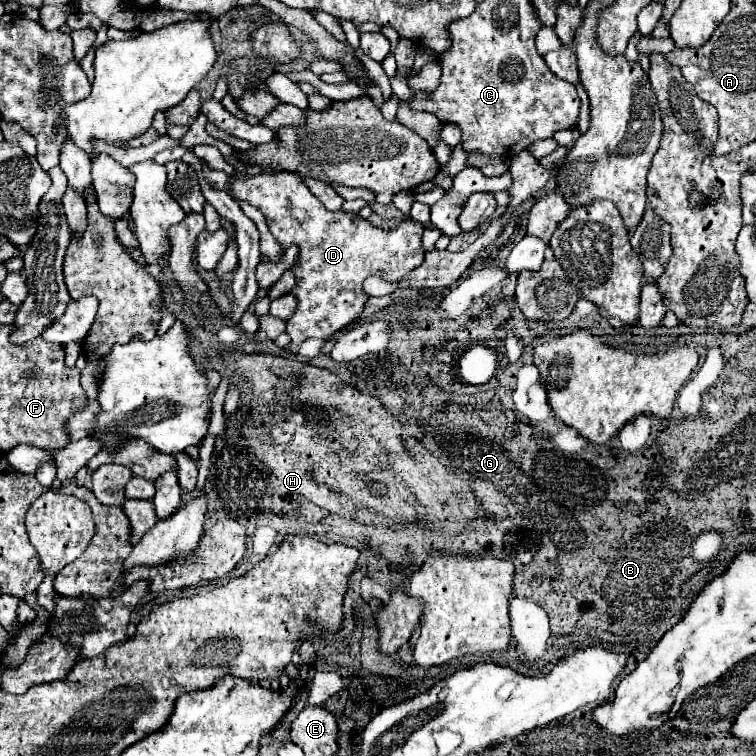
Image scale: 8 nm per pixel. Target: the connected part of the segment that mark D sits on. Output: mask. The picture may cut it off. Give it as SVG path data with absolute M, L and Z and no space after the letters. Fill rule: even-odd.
M204 165L204 173L206 173L208 181L214 181L214 185L218 189L230 191L236 199L256 205L268 219L270 233L276 237L276 241L282 245L282 249L286 249L292 243L296 243L300 247L300 257L292 265L292 271L298 277L296 287L292 289L292 295L298 297L298 309L294 311L292 319L286 321L286 333L292 337L288 351L292 351L292 353L298 353L300 343L310 337L330 339L336 331L340 331L342 327L346 327L348 323L352 323L358 317L358 313L364 307L364 301L368 299L362 291L362 283L368 275L378 275L384 281L398 283L406 273L410 273L414 267L418 267L424 261L424 251L422 251L422 243L420 243L424 229L420 223L416 223L412 219L404 219L394 231L382 231L378 227L372 227L366 219L358 217L356 213L344 213L344 211L332 213L322 205L322 201L318 197L314 197L308 191L308 187L302 183L302 179L294 179L290 175L292 171L280 171L278 175L252 175L246 181L232 179L230 185L228 185L228 175L222 171L210 171Z

